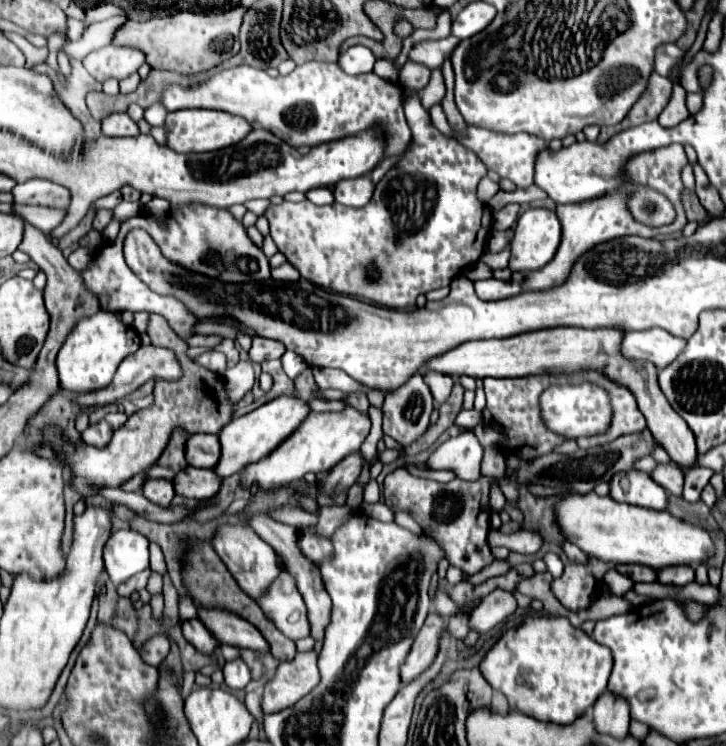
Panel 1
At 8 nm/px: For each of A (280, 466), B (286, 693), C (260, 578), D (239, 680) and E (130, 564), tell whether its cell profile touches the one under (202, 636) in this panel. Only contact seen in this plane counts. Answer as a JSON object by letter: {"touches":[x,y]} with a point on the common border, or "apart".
{"A":"apart","B":"apart","C":"apart","D":"apart","E":"apart"}

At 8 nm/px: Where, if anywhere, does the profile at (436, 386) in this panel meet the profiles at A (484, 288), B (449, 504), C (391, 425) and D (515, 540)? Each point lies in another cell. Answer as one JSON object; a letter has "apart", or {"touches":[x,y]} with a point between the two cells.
{"A":"apart","B":"apart","C":{"touches":[428,387]},"D":"apart"}

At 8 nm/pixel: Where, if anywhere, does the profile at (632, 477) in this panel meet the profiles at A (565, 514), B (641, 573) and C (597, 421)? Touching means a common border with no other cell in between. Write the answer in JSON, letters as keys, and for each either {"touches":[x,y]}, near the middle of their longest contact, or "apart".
{"A":{"touches":[635,505]},"B":"apart","C":"apart"}

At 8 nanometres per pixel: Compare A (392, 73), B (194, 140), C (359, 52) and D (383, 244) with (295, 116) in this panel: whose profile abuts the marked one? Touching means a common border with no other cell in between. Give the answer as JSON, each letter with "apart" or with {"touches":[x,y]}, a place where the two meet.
{"A":{"touches":[384,79]},"B":{"touches":[216,109]},"C":{"touches":[351,75]},"D":{"touches":[405,115]}}

